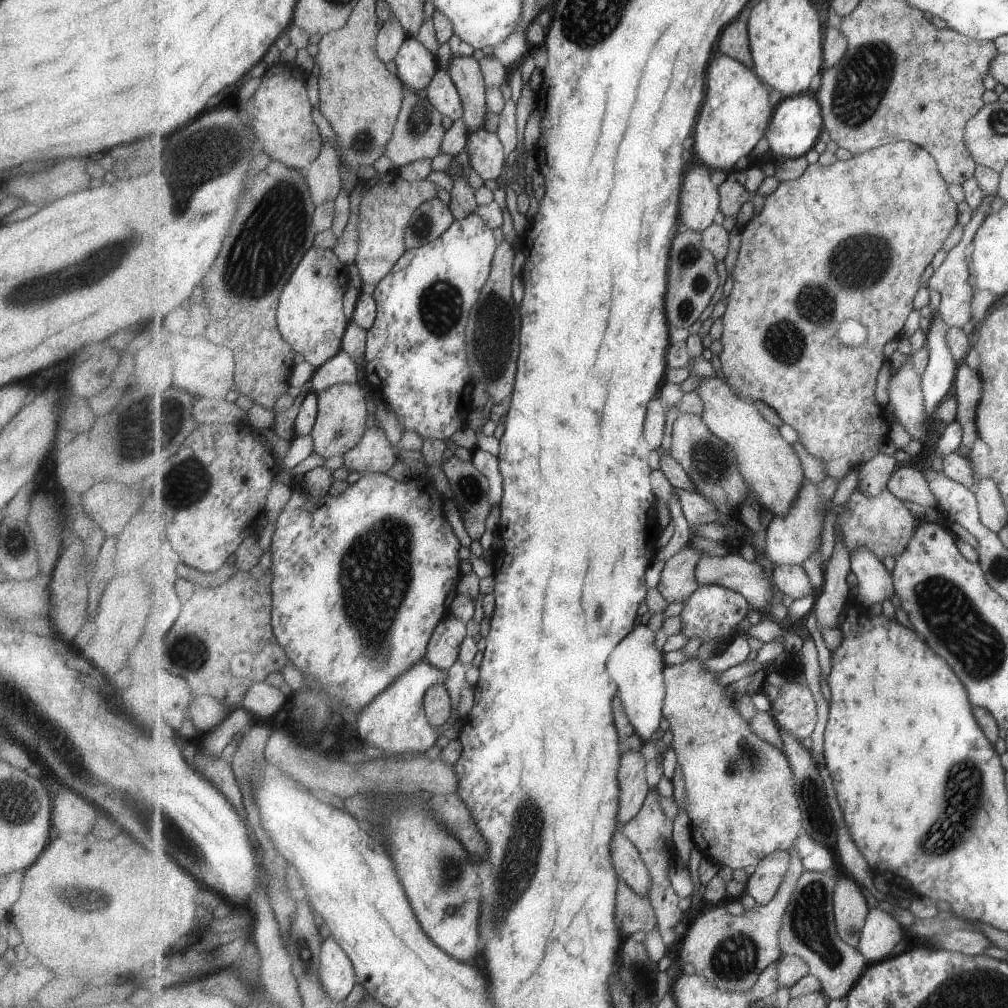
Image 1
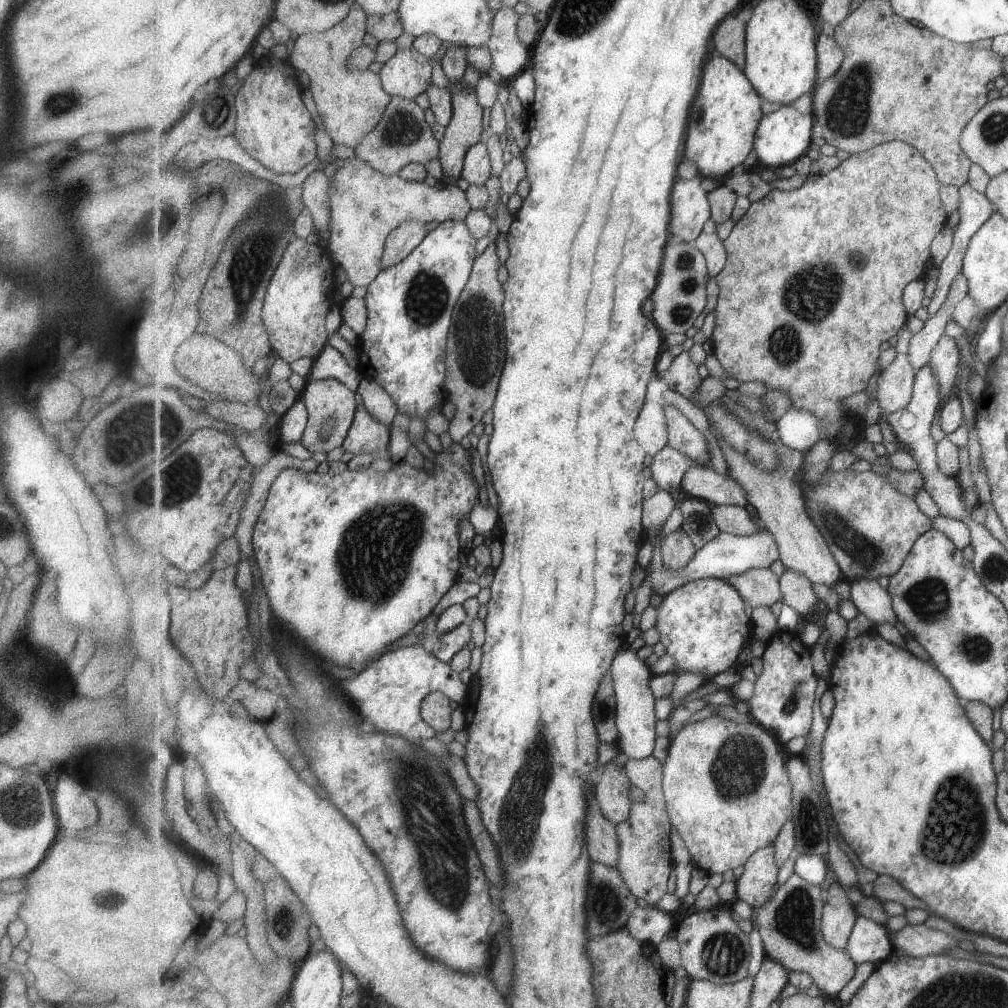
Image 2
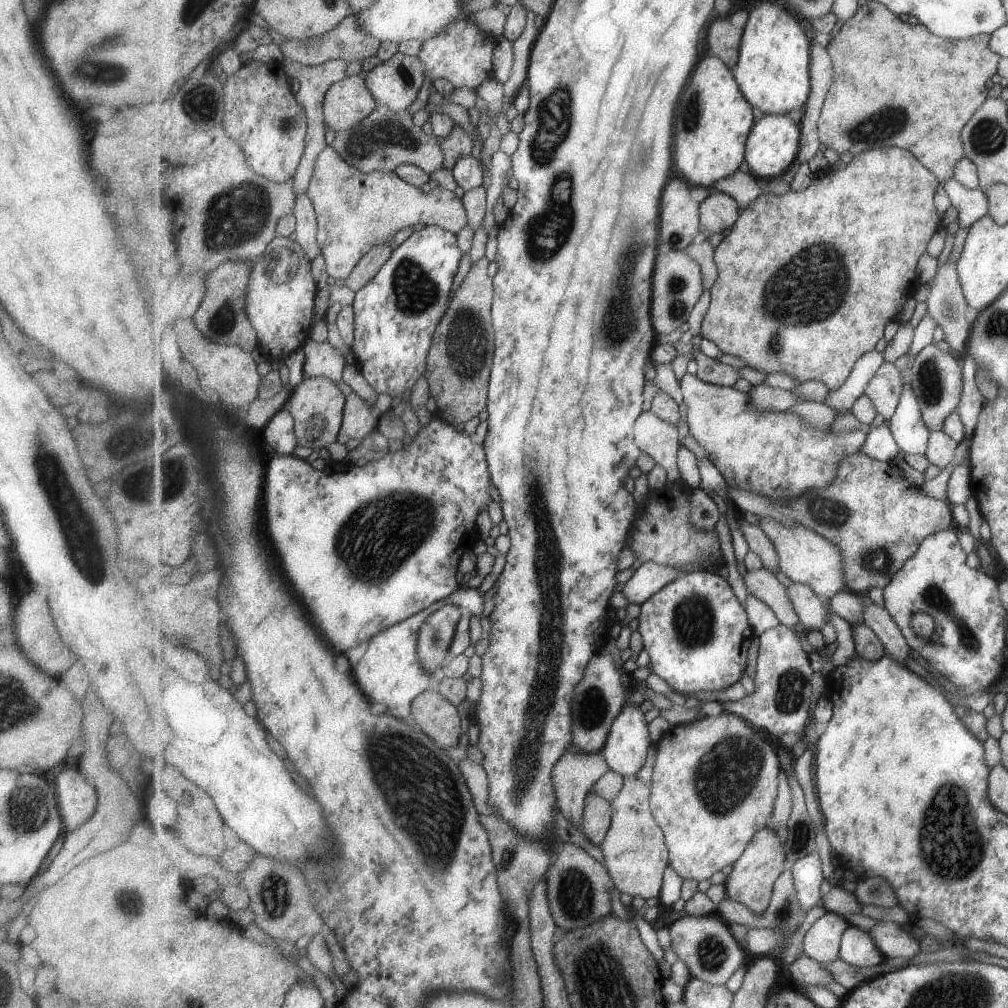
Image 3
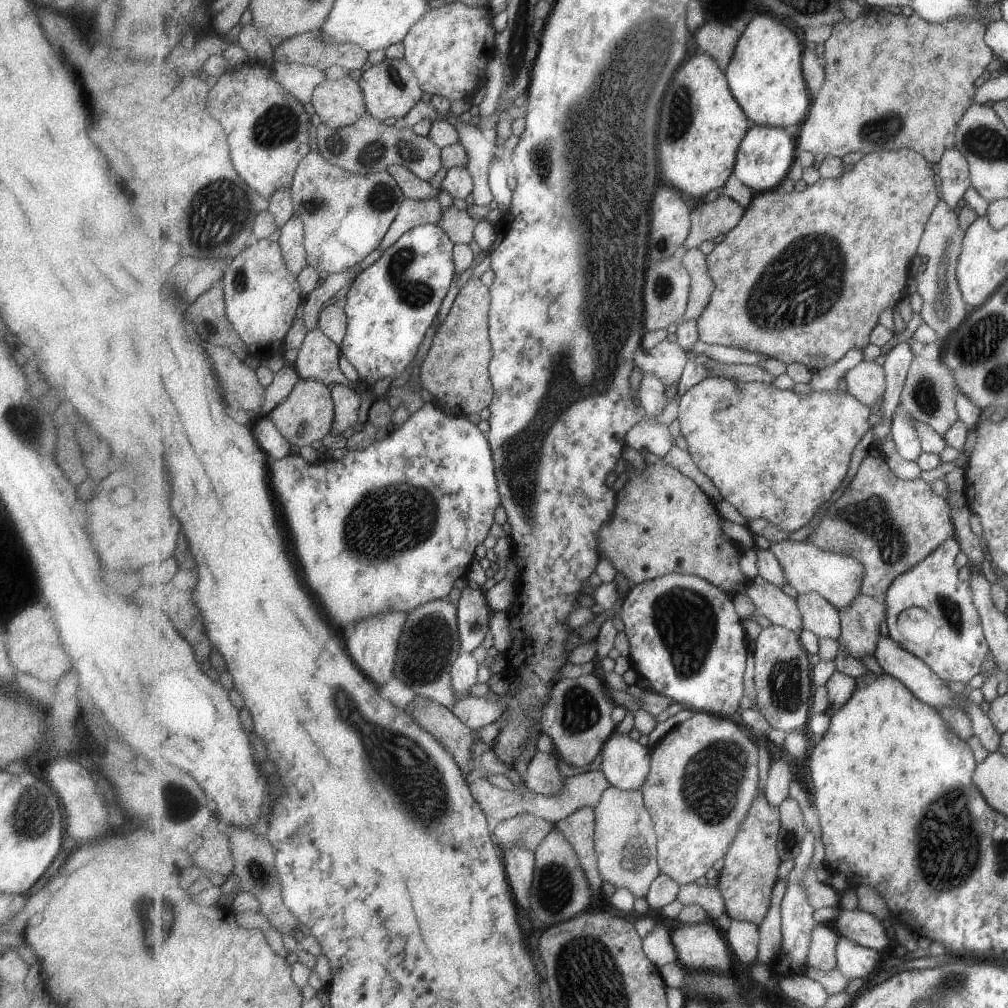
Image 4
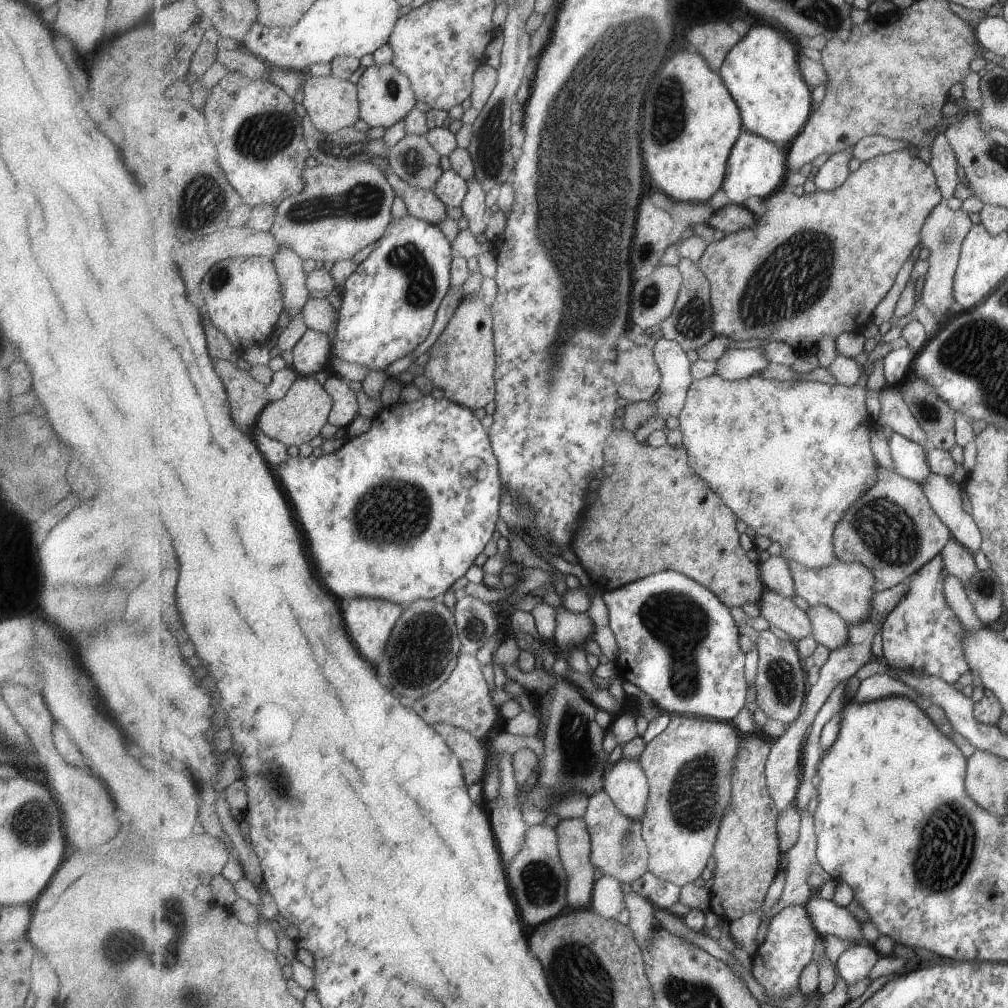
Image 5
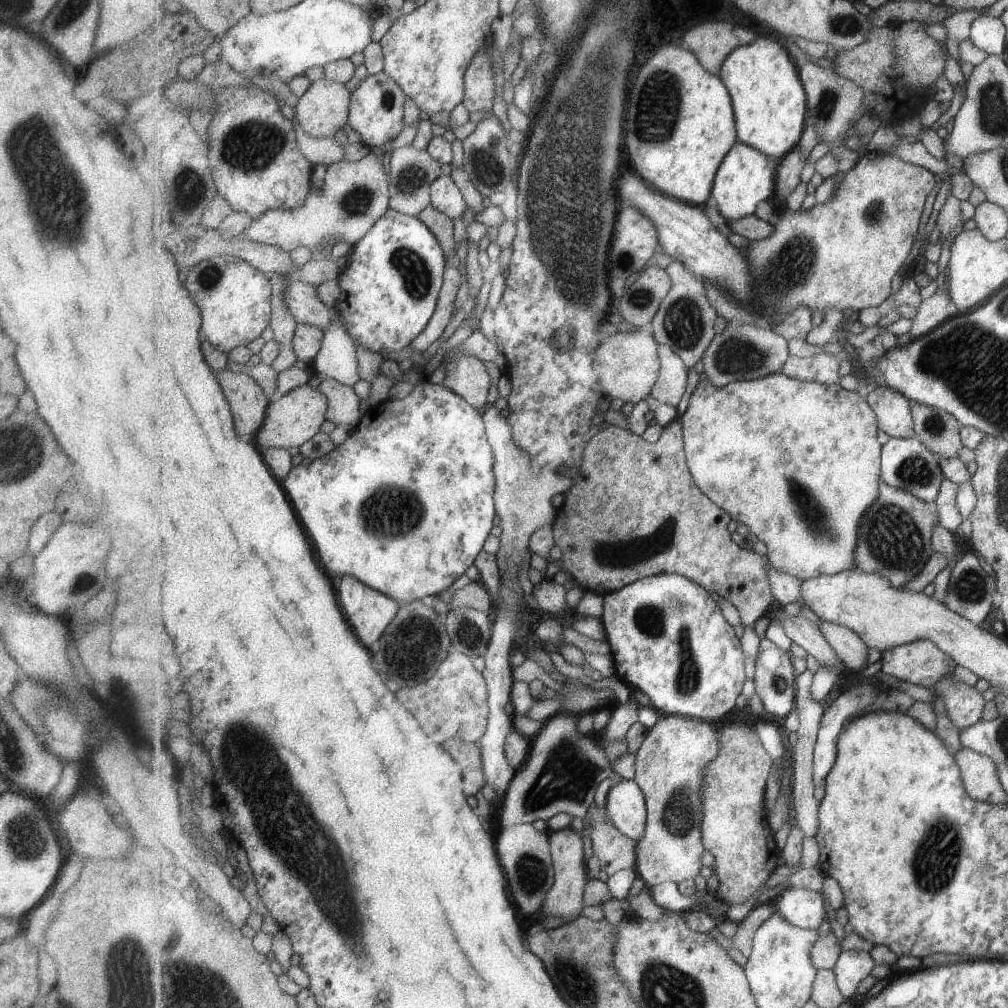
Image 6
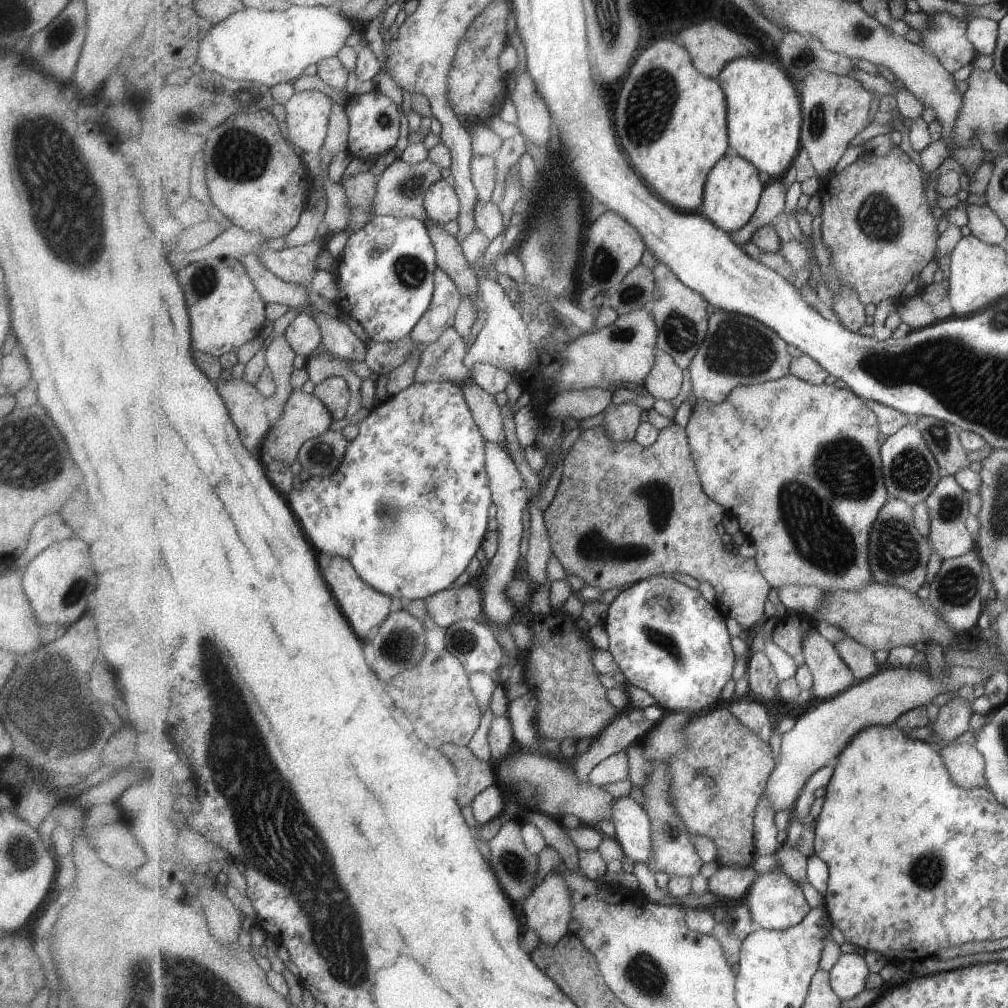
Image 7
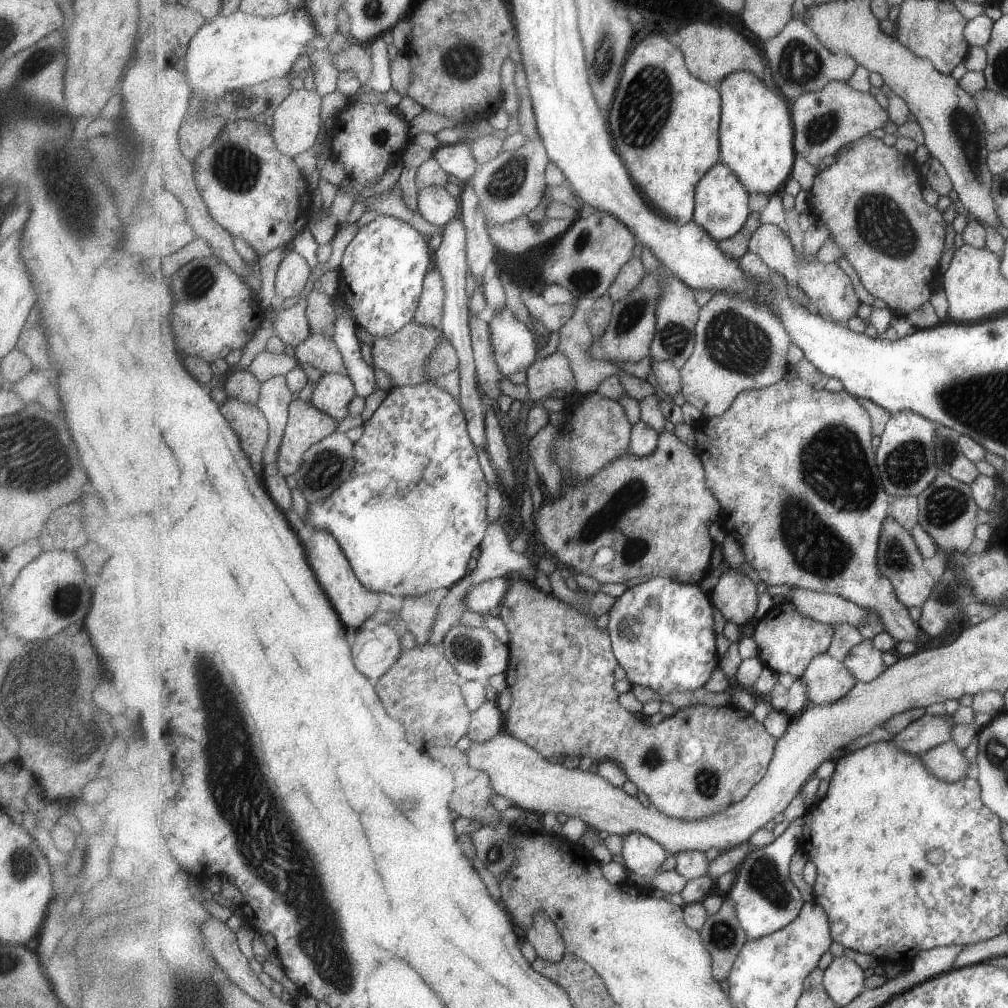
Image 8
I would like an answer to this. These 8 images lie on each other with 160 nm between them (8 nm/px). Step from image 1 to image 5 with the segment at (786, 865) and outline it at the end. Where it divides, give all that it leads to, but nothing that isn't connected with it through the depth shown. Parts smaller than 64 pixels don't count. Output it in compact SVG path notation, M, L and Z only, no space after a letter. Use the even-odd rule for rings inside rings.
M756 732L741 737L733 779L732 803L720 826L714 849L716 868L709 883L712 892L711 915L728 924L764 906L770 886L781 869L783 852L778 832L781 812L771 796L766 777L771 751L772 744Z

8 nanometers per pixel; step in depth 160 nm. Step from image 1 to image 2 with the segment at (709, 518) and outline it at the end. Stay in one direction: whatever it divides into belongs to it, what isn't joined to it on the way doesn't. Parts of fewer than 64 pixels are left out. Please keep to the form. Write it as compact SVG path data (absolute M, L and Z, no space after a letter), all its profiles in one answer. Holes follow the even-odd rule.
M738 505L710 506L712 517L722 533L730 533L737 536L753 536L761 530L765 530L764 523L758 519L753 520L747 508Z

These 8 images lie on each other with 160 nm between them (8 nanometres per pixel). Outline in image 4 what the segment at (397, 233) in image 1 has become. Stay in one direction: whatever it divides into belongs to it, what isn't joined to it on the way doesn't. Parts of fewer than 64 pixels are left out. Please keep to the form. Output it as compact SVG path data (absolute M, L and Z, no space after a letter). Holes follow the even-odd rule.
M311 151L301 162L300 166L297 167L296 175L294 178L292 187L292 197L295 205L294 216L301 217L304 222L304 243L308 254L308 264L317 272L338 273L347 269L355 267L359 264L363 258L367 258L375 248L378 248L384 238L387 236L389 229L392 227L393 221L400 214L400 210L404 200L407 199L404 190L400 187L398 180L392 174L389 174L387 170L381 171L380 173L373 173L362 175L359 173L352 173L351 171L345 170L344 168L331 164L320 152ZM454 205L444 209L442 220L438 224L453 239L455 244L471 244L478 222L467 212Z

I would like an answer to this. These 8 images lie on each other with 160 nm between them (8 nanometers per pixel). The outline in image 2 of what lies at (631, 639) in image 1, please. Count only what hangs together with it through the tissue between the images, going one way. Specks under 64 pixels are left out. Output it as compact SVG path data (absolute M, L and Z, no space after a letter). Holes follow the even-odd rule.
M625 648L615 656L613 662L613 678L615 678L615 693L617 698L616 724L619 737L616 741L619 753L627 754L629 760L641 760L652 756L657 740L657 704L656 696L651 688L654 675L645 660L639 658L638 650Z

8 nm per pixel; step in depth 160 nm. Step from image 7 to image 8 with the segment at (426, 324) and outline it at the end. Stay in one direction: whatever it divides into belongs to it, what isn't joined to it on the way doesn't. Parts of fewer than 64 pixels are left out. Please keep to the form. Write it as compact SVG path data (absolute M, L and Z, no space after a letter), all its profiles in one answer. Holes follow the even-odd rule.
M435 268L425 276L423 294L419 298L419 308L417 308L414 322L441 327L443 300L445 300L445 284L443 284L441 272Z

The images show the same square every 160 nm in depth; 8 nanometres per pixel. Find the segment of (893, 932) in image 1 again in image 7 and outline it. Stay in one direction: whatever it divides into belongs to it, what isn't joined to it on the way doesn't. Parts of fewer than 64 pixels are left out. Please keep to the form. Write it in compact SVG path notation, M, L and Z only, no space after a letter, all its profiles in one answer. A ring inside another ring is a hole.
M844 953L830 973L831 984L835 992L844 1001L848 1001L865 990L869 966L863 955Z

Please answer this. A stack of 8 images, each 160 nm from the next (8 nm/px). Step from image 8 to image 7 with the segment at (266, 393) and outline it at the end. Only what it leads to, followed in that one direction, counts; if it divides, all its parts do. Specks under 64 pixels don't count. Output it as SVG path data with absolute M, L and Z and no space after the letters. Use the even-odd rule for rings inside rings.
M285 333L282 336L277 336L271 341L268 346L267 354L265 354L267 366L270 368L271 372L273 372L274 380L277 383L276 396L271 398L275 398L279 412L283 412L284 406L292 392L295 389L301 389L301 386L304 383L303 381L307 377L305 367L300 371L294 370L293 360L295 360L295 355L295 350L293 350L287 338L285 338Z

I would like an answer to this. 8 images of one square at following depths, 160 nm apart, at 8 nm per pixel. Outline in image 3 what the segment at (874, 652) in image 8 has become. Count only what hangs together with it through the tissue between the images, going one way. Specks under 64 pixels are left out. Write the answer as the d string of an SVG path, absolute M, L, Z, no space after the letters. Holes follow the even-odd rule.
M792 583L786 588L789 599L796 609L800 622L809 630L821 630L830 621L830 604L823 597L819 597L809 584Z

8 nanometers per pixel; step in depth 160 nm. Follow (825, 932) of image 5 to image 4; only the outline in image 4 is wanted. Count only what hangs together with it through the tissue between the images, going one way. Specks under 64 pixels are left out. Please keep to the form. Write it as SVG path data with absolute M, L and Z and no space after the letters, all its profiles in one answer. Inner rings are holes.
M840 909L839 916L831 923L841 937L849 937L865 947L883 952L895 945L895 941L889 940L886 922L874 914Z

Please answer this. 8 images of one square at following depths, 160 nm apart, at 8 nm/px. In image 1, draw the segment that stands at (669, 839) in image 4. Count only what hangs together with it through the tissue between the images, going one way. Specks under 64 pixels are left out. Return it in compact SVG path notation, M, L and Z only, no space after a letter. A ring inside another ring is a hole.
M692 657L684 663L667 665L664 668L667 694L665 697L664 716L670 723L673 734L672 747L677 754L682 770L685 784L685 803L687 804L687 815L691 823L691 832L695 847L701 852L703 857L711 857L721 867L730 866L734 870L747 868L749 864L758 865L761 860L777 851L789 851L796 843L797 836L803 828L805 822L803 808L797 796L796 774L792 764L783 749L773 746L769 741L764 741L752 728L752 724L746 719L740 710L735 708L735 700L727 696L725 686L719 684L717 673L711 672L704 667L704 662L699 658Z

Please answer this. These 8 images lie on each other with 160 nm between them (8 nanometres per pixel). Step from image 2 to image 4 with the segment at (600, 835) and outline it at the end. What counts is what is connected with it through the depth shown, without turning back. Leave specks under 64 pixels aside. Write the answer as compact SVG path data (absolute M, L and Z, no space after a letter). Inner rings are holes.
M537 752L523 774L525 786L536 793L558 795L563 790L566 778L561 776L557 760L561 758L554 752Z

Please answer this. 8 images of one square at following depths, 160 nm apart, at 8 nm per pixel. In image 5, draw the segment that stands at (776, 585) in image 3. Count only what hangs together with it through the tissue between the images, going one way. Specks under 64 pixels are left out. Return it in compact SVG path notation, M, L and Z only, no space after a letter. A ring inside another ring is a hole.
M767 589L762 594L760 602L759 614L763 615L774 627L788 634L794 642L813 634L809 613L801 610L791 598Z

